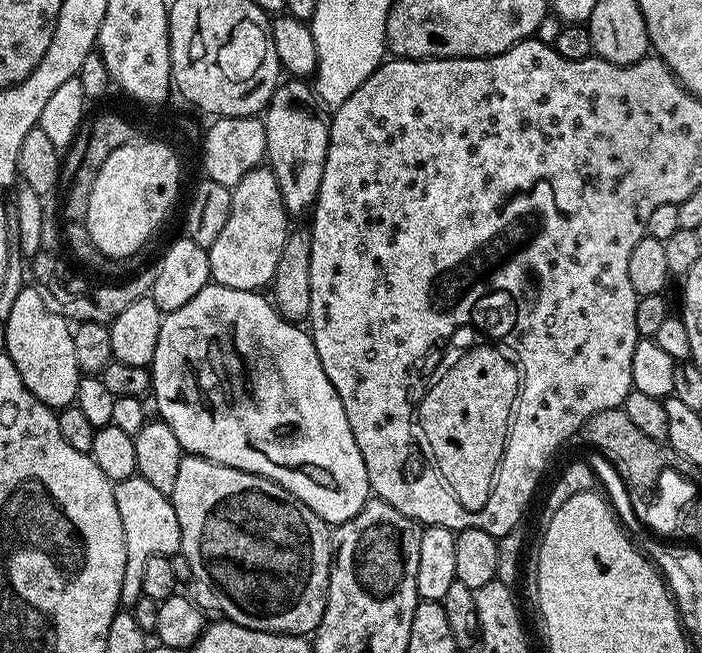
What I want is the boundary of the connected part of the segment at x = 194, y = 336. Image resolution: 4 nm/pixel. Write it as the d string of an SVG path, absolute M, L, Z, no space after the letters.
M209 283L186 306L178 306L178 310L167 313L162 322L162 330L158 330L158 346L154 346L154 358L150 365L152 387L150 392L158 398L160 415L174 430L174 435L190 456L201 456L207 460L218 462L222 466L230 466L238 470L246 470L250 474L264 476L278 486L290 490L294 498L298 498L318 518L322 518L330 526L345 524L370 499L370 489L366 478L366 462L362 462L362 454L358 450L358 442L354 442L354 434L350 430L350 422L346 422L346 410L342 410L342 398L338 398L338 390L330 386L330 378L326 378L326 370L322 370L322 362L318 358L318 350L314 350L314 342L307 331L300 329L299 323L281 316L275 304L263 291L230 290L230 286Z

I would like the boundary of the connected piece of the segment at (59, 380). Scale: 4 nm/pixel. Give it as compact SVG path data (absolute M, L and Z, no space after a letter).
M35 286L24 288L12 300L8 308L8 317L3 321L6 326L6 342L3 347L8 357L14 362L18 374L22 374L22 382L34 398L53 410L67 408L75 405L78 394L78 382L82 375L78 362L74 362L74 342L72 341L72 328L69 321L60 316L55 308L44 298L44 293Z

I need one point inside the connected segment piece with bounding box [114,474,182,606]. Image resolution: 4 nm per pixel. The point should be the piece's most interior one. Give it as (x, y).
(150, 528)

